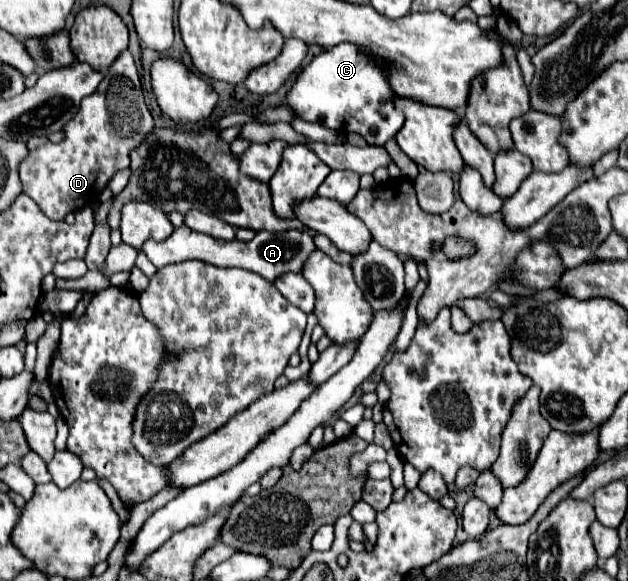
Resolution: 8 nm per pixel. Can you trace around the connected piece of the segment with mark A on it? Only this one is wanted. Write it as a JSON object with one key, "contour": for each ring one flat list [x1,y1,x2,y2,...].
{"contour":[[179,227,175,229,165,241,157,243,157,241,145,241,145,245,141,247,141,251,147,255,147,259,157,267,165,267,165,265,173,265,173,263,181,263,181,261,189,261,189,259,199,259,217,267,239,267,239,269,247,269,253,273,259,273,261,277,273,281,279,275,293,271,299,273,303,261,307,259,307,255,315,249,313,237,307,231,297,231,297,229,289,229,289,231,281,231,281,233,269,233,269,231,259,231,251,241,221,241,221,239,213,239,209,235,191,231,189,227]]}

